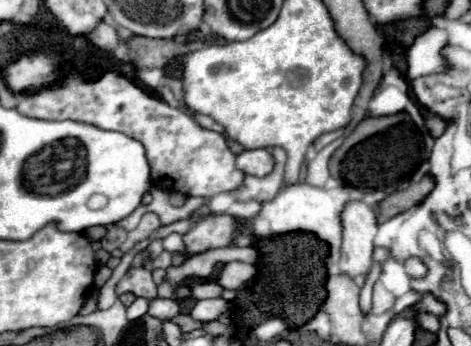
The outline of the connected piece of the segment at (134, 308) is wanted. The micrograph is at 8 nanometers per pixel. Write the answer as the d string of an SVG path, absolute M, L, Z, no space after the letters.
M136 298L130 306L128 306L128 318L136 320L142 318L148 312L148 300L146 298Z

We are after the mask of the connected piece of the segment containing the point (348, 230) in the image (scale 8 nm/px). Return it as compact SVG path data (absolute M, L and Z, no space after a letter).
M356 200L344 208L342 214L342 260L340 270L346 276L356 280L366 278L372 268L372 252L374 252L374 238L378 232L378 216L376 210L366 206L364 202Z

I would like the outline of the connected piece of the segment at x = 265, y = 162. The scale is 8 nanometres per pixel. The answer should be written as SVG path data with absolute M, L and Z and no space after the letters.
M246 150L236 158L236 166L250 176L268 176L274 170L274 158L268 150Z

